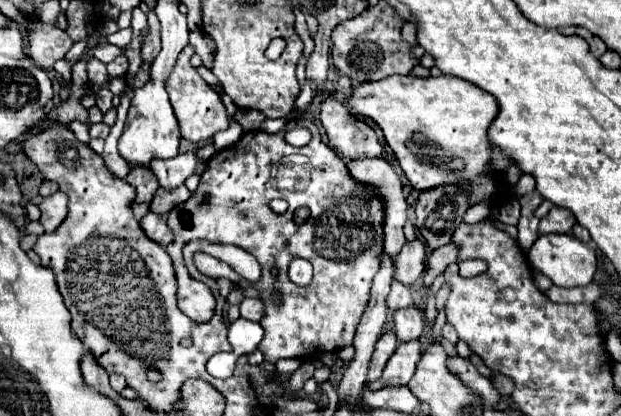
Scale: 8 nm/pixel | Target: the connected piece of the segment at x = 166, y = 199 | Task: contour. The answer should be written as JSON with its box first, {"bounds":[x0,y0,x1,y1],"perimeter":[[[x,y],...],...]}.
{"bounds":[151,185,191,215],"perimeter":[[[185,185],[177,187],[177,191],[161,191],[161,187],[159,187],[159,191],[157,191],[155,197],[153,197],[151,211],[153,211],[155,215],[165,215],[165,213],[169,213],[173,207],[185,203],[185,201],[189,199],[189,195],[191,195],[191,193],[189,193],[189,189],[187,189]]]}

